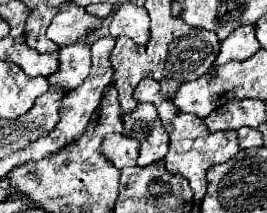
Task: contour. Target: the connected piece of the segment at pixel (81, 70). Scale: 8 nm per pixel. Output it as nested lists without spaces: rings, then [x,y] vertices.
[[[76,42],[74,46],[66,46],[64,54],[60,54],[60,70],[50,76],[50,86],[74,90],[78,88],[90,72],[90,46]]]

